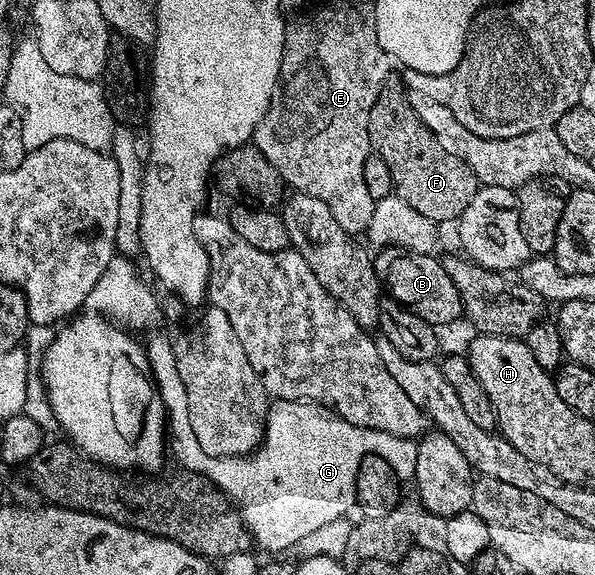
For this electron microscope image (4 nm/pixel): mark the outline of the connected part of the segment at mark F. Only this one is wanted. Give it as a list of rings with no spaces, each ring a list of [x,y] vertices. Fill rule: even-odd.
[[[404,86],[382,87],[371,109],[369,141],[375,154],[387,163],[396,194],[434,223],[444,225],[448,219],[456,220],[466,214],[478,198],[475,173],[460,157],[443,149],[435,133],[423,125]]]

